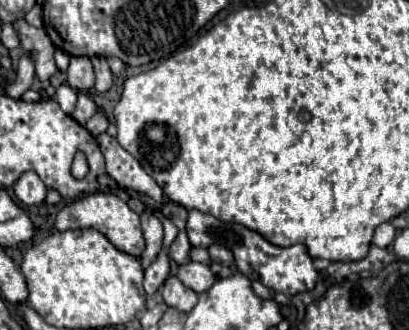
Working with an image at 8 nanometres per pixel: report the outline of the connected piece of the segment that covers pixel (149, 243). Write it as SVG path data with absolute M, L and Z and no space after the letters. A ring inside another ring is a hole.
M146 207L146 211L140 215L140 219L142 219L144 241L146 241L146 249L144 249L142 257L140 257L140 263L146 269L158 257L158 253L162 251L162 237L164 237L164 233L162 233L162 223L154 217L150 207Z

